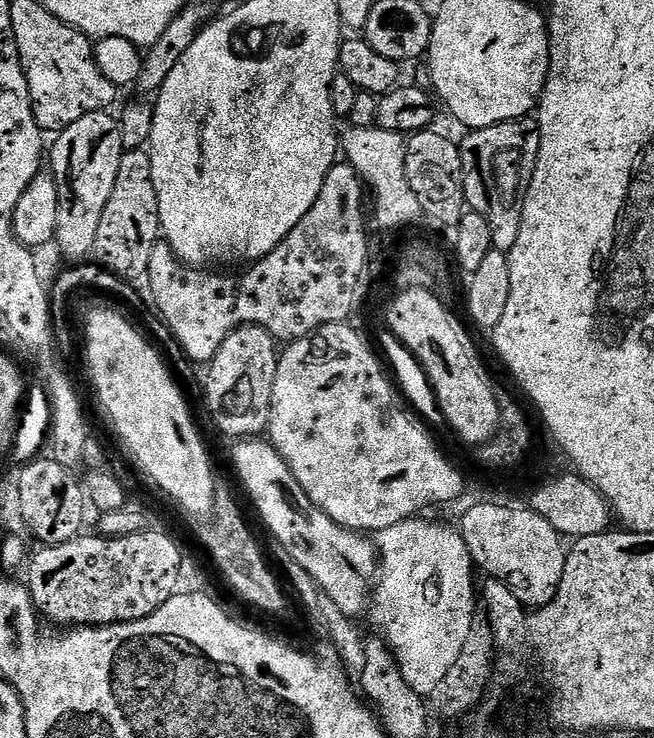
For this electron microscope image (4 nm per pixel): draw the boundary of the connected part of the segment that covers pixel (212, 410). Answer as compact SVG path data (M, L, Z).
M245 326L232 332L226 342L222 342L206 371L208 412L226 435L256 438L267 429L268 419L272 417L272 395L277 370L278 341L266 329Z

